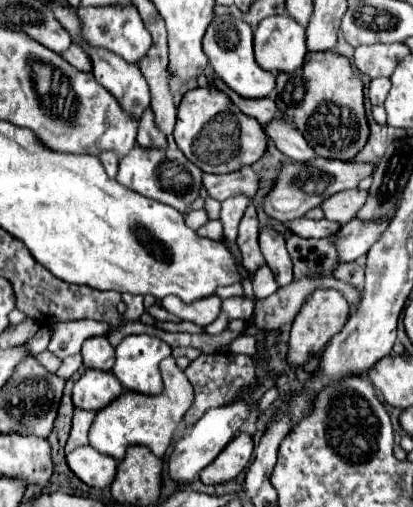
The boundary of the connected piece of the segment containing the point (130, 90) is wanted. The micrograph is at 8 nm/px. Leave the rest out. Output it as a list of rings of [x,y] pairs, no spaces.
[[[82,46],[90,58],[94,60],[94,78],[102,84],[122,106],[122,110],[140,120],[144,110],[150,106],[150,92],[142,74],[138,74],[138,66],[130,64],[116,54],[106,54],[106,50],[90,50],[90,46]]]

